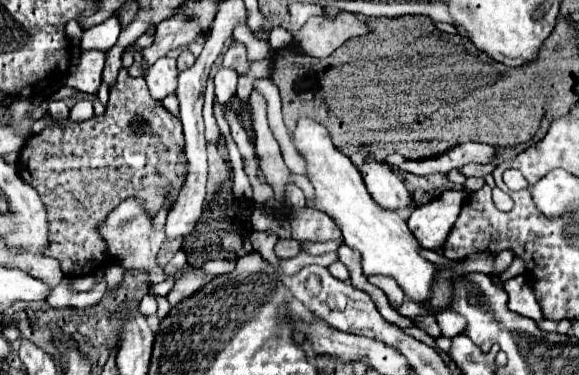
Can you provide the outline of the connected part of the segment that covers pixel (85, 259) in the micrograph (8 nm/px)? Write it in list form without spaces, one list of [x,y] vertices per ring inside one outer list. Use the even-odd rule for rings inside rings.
[[[127,68],[119,70],[103,116],[93,116],[85,122],[57,122],[25,142],[19,174],[39,190],[49,208],[51,242],[47,256],[61,262],[67,278],[97,274],[107,266],[109,254],[99,234],[99,224],[123,200],[141,200],[149,218],[157,216],[169,194],[177,202],[187,176],[183,146],[179,118],[169,114],[161,102],[153,100],[145,80],[141,76],[131,78]]]

